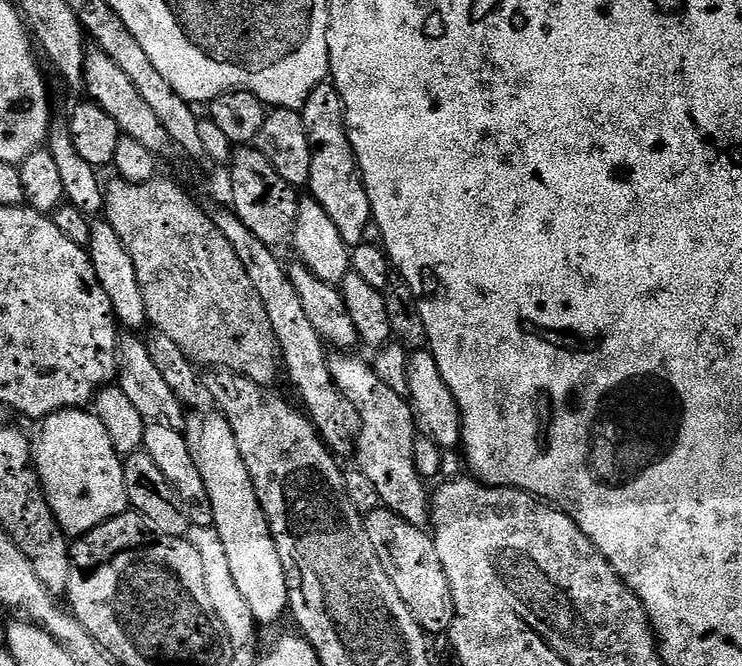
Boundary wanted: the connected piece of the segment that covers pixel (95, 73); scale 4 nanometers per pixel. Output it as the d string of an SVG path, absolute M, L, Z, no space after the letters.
M97 46L87 49L85 54L84 83L88 90L91 103L102 106L104 110L120 127L121 133L142 142L151 152L156 153L157 157L164 158L168 152L168 147L173 147L173 140L168 136L167 130L158 120L154 110L149 103L142 98L137 86L131 80L129 74L122 70L122 66L110 56L105 50Z

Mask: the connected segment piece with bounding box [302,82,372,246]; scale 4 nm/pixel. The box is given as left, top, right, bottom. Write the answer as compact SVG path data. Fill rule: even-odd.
M335 83L319 84L304 103L302 115L308 141L312 147L307 191L312 191L309 192L311 199L317 200L322 210L326 210L330 222L338 226L338 234L342 234L345 244L363 245L364 231L367 230L368 224L370 228L372 220L372 207L368 201L368 191L364 188L352 143L348 141L348 126L344 122L344 103Z

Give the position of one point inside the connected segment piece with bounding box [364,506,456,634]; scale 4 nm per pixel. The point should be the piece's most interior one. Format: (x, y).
(407, 552)

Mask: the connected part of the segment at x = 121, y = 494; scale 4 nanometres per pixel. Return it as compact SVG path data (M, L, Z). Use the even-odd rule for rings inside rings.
M63 408L43 417L42 424L40 441L34 444L34 463L61 530L72 538L84 536L102 522L129 511L124 461L95 411Z

